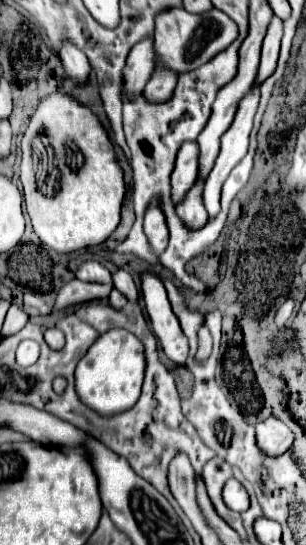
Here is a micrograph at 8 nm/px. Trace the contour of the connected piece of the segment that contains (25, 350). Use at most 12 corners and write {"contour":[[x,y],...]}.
{"contour":[[23,340],[17,364],[31,366],[39,358],[39,344]]}

